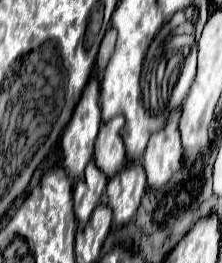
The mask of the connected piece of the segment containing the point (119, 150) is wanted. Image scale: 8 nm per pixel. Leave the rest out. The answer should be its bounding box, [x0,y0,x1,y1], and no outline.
[95,117,125,175]

